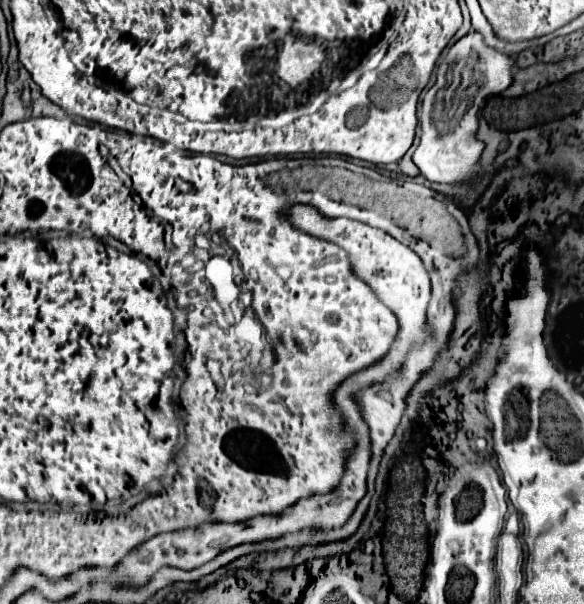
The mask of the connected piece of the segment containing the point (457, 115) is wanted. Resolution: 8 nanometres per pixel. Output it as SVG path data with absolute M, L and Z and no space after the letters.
M478 32L458 40L438 66L438 80L426 92L420 114L422 142L414 152L414 164L432 182L462 182L478 174L476 162L484 144L474 138L478 128L478 108L486 96L506 90L512 82L512 58L488 48Z

